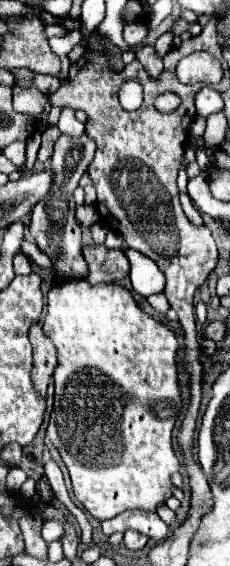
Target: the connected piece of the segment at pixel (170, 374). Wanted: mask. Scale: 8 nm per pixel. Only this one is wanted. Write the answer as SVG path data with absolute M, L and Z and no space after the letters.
M73 279L73 281L65 281L65 283L51 283L49 285L49 293L47 293L47 317L43 321L43 329L47 333L47 337L51 337L51 341L57 347L57 369L53 373L55 379L55 405L51 411L51 421L47 427L47 437L51 439L51 443L57 447L63 463L69 469L71 475L71 483L73 483L73 493L75 499L99 521L103 519L113 519L115 515L127 511L127 509L145 509L145 511L155 511L157 505L165 503L169 497L173 497L171 493L171 475L181 471L181 463L173 451L173 429L177 423L177 417L183 409L183 401L181 401L181 385L179 385L179 367L177 367L177 351L179 351L179 341L175 337L175 333L159 323L157 319L149 317L147 313L143 313L137 303L133 301L131 293L117 285L85 285L85 281L81 279Z

